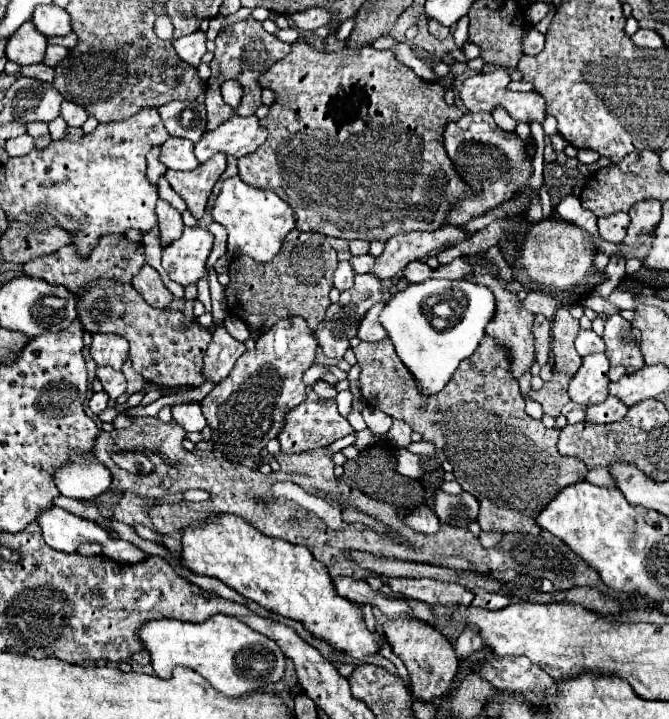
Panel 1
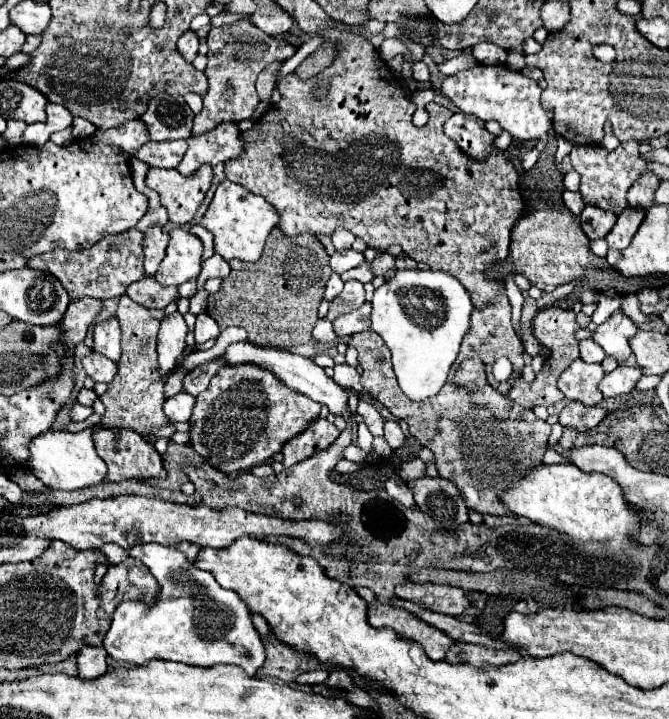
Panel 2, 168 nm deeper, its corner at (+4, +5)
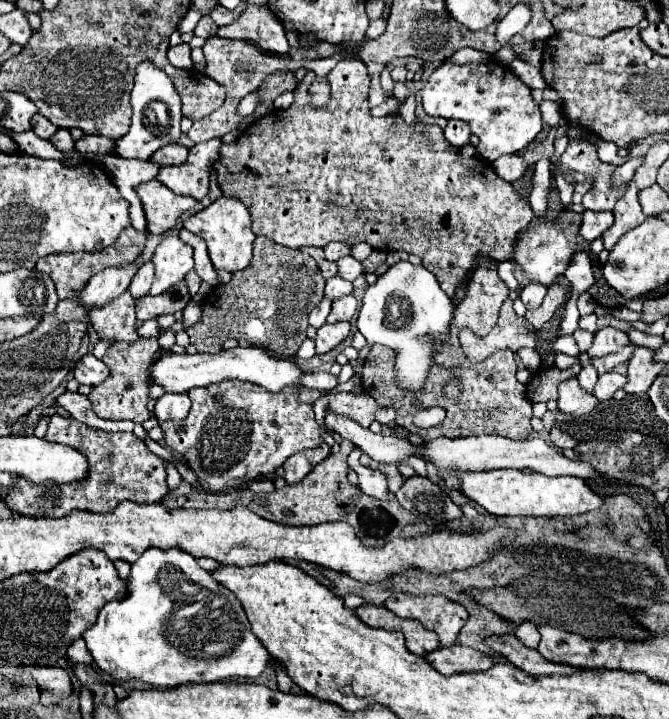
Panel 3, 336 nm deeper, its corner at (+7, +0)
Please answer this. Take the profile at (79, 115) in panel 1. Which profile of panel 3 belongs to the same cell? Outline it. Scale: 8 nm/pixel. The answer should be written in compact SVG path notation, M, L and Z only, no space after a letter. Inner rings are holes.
M35 114L31 118L31 130L39 136L39 138L51 138L57 132L57 126L53 126L47 118L43 118L41 114Z

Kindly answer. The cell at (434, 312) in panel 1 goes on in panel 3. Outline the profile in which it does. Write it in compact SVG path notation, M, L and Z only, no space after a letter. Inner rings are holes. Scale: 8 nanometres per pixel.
M397 262L375 284L367 286L361 310L357 316L357 328L365 336L367 344L383 344L397 352L397 380L403 390L421 390L437 342L445 338L455 306L449 296L441 292L437 278L425 266L413 266L411 262Z

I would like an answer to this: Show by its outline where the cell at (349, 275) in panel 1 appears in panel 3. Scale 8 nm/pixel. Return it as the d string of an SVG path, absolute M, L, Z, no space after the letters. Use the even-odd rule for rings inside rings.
M321 300L319 306L313 308L313 312L309 314L309 326L311 328L321 328L329 316L329 310L331 310L331 300Z

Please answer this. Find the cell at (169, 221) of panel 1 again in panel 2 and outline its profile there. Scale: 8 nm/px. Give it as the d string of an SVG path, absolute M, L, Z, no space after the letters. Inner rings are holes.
M154 225L144 233L144 271L146 275L156 275L160 261L164 259L164 249L168 247L170 233L162 225Z

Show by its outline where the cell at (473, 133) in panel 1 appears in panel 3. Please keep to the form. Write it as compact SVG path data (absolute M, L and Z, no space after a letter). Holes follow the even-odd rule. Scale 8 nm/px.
M449 120L447 128L445 128L445 138L455 148L461 148L461 146L469 144L469 138L471 138L469 124L465 124L461 120Z

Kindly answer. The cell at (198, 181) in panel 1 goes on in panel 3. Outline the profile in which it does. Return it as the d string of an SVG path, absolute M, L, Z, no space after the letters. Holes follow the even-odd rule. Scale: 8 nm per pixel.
M159 180L143 182L135 188L143 210L147 218L147 232L149 234L165 234L169 228L175 226L177 218L191 210L197 200L181 198L179 194L171 192L167 186L163 186Z

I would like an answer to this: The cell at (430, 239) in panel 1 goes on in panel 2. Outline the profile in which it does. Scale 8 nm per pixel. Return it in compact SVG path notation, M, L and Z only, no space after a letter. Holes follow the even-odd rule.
M370 261L360 263L360 265L354 267L352 271L346 271L346 273L342 275L342 279L344 279L344 281L348 281L348 279L356 279L356 281L362 281L362 283L370 283L370 281L374 279L374 273L372 273L372 267L370 267Z

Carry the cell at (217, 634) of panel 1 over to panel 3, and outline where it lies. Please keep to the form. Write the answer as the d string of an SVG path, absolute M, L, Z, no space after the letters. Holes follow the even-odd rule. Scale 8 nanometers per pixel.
M149 548L149 552L143 552L143 556L131 564L131 576L127 580L127 594L123 600L111 600L105 604L105 608L101 608L97 622L93 624L93 628L83 632L83 640L87 644L87 650L93 658L93 662L107 672L109 676L113 676L119 682L125 680L141 680L143 684L147 684L149 688L177 688L181 684L199 684L199 682L231 682L237 678L257 678L263 670L265 664L269 662L269 652L265 650L265 646L261 644L261 640L251 632L251 624L241 608L241 602L237 600L237 596L233 592L229 592L225 586L221 586L211 572L203 570L197 560L193 556L189 556L187 552L179 550L179 548L169 548L169 550L159 550L159 548Z

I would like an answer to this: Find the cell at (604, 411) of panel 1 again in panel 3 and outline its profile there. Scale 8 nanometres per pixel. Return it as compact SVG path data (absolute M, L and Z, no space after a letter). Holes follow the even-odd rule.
M553 428L553 430L549 432L549 440L551 440L551 444L553 444L553 446L557 446L557 448L561 448L561 450L577 446L577 440L573 440L569 434L561 432L559 428Z

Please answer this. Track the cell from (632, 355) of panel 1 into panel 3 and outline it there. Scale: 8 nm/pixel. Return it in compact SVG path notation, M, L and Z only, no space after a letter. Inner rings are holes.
M603 328L595 334L593 346L587 354L589 354L589 358L601 358L601 356L607 356L611 352L621 350L627 344L629 344L629 338L625 332L615 330L615 328Z

